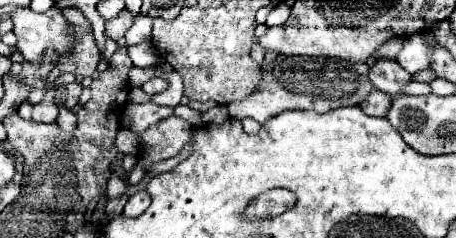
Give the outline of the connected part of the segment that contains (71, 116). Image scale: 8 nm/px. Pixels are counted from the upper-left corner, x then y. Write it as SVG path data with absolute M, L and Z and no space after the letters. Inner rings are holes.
M63 108L63 110L59 112L59 116L55 118L55 124L57 124L61 130L67 130L67 132L71 134L71 130L75 130L75 126L77 126L77 114L71 112L71 110L67 110L67 108Z

